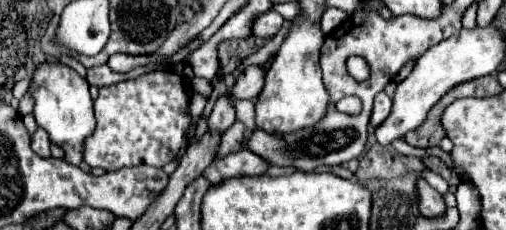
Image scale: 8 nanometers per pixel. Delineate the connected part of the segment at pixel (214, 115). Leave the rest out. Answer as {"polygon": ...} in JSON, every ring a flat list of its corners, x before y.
{"polygon":[[221,94,209,116,209,126,219,126,219,130,225,132,233,122,235,122,235,106,231,106,227,94]]}

